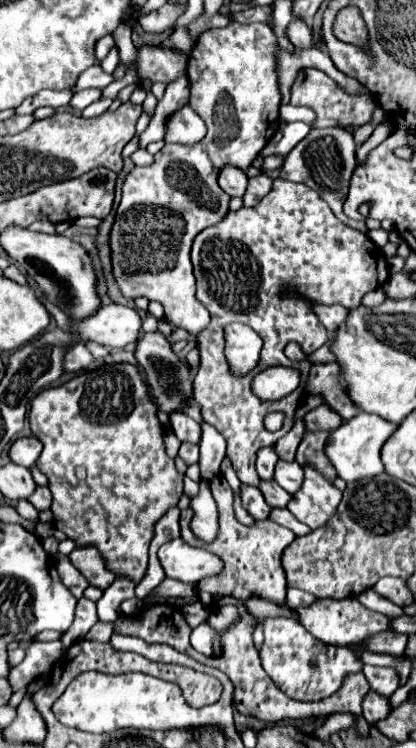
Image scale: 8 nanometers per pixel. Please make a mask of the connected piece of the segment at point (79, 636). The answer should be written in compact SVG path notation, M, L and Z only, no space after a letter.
M79 598L77 604L77 612L75 612L75 622L71 624L71 628L63 634L63 646L69 648L71 644L79 642L85 638L85 634L89 632L89 628L97 622L97 612L95 612L95 604L87 598Z

